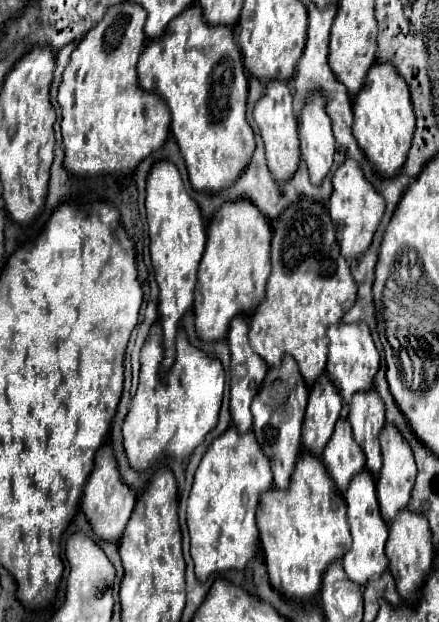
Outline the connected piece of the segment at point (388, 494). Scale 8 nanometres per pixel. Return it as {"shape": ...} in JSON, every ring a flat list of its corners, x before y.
{"shape":[[385,426,379,440,381,440,381,454,383,454,383,468,377,478,377,498,379,498,383,520,391,522,397,516,397,512,407,508,411,502,411,490,415,484,417,468,415,468,411,448,407,446,407,442,403,440,403,436,397,432,395,426]]}

